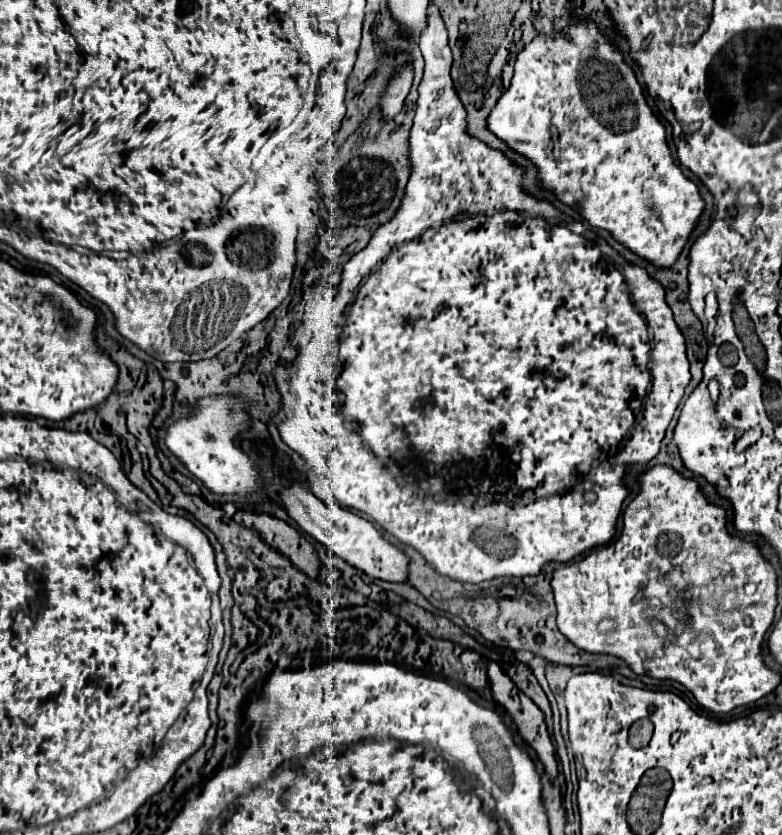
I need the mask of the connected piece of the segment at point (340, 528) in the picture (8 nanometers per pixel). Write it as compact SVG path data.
M300 483L284 489L280 493L280 499L288 511L288 515L304 529L308 535L318 539L322 545L326 545L332 553L336 553L340 559L344 559L354 569L366 573L370 579L382 579L390 583L406 583L408 581L408 565L410 557L386 541L374 525L356 513L350 513L348 509L342 509L338 505L328 507L324 501L314 497L308 489L304 489Z

